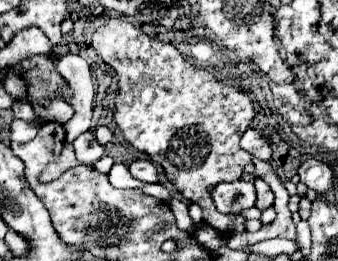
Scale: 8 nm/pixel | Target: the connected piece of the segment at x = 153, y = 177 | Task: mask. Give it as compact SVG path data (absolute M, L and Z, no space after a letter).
M134 160L130 166L130 172L136 180L142 180L142 182L158 182L158 174L156 174L156 168L150 160Z

